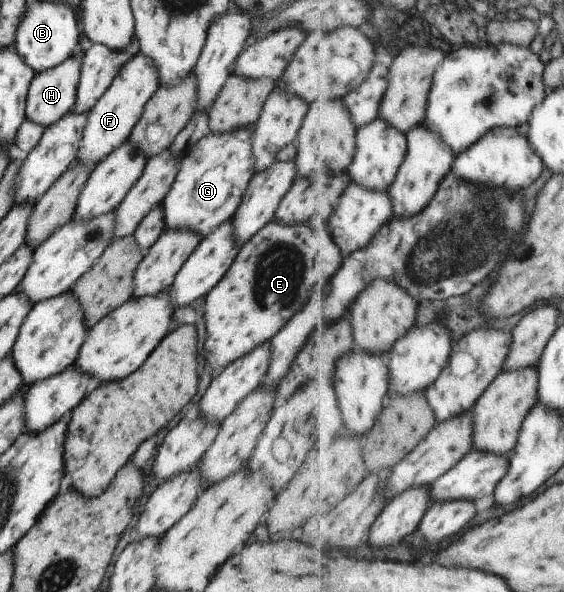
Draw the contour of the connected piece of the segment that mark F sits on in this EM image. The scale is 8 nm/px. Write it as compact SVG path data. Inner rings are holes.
M137 52L131 56L129 61L126 61L119 71L114 75L109 87L103 92L103 95L95 102L93 107L90 107L88 118L83 128L80 144L76 153L76 159L73 164L77 162L97 163L101 161L105 155L110 151L117 149L123 142L127 141L133 126L138 122L139 116L142 114L145 104L148 99L154 94L154 91L158 88L158 69L152 61L145 57L141 52Z

